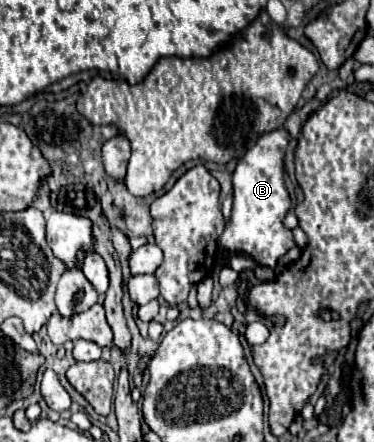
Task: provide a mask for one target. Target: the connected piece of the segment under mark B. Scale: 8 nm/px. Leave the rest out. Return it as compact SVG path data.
M285 127L265 133L237 161L237 167L231 175L231 183L233 183L231 223L225 227L219 239L223 249L241 251L249 255L257 265L265 265L271 269L275 269L277 261L285 257L289 249L295 247L293 233L283 223L283 219L291 211L291 197L283 179L289 139L291 137Z

